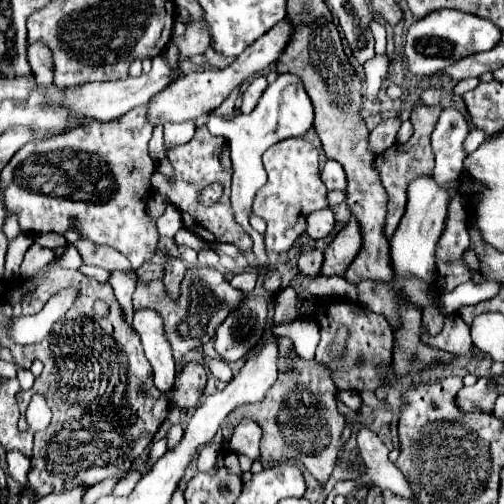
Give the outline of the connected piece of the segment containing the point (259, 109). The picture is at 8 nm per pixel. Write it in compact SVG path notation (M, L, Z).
M287 73L287 75L279 75L277 81L265 89L259 105L247 117L239 115L235 121L225 121L221 117L209 117L205 125L213 135L223 135L229 139L231 161L235 167L233 185L231 185L231 205L233 205L237 223L249 227L253 197L257 189L265 185L265 177L267 177L263 163L261 163L261 155L267 151L267 147L275 145L277 141L283 141L289 137L303 137L313 127L311 99L303 89L301 79L297 75Z

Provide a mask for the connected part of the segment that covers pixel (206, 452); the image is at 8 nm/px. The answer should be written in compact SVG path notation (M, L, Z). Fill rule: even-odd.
M209 443L209 445L205 445L205 447L201 449L201 453L199 453L199 459L197 459L197 467L199 467L199 471L203 471L203 473L211 471L211 469L215 467L217 455L219 455L219 445L217 445L217 443Z

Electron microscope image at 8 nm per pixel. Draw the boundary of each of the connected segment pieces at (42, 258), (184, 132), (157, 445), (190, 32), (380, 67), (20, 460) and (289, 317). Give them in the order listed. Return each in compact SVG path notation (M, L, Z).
M37 243L37 249L29 249L27 251L27 257L21 263L21 275L23 277L29 277L31 273L41 271L51 261L53 261L53 249L49 251L49 249L45 249L45 247L41 247Z
M185 121L185 123L177 123L177 125L165 125L165 149L171 151L179 145L189 143L193 133L195 133L193 121Z
M163 438L159 440L158 442L155 442L151 446L150 456L149 456L151 458L149 458L147 466L146 466L147 471L149 471L151 467L153 467L155 461L157 461L157 459L163 456L166 453L166 451L167 451L166 438Z
M187 29L181 37L173 39L173 45L179 49L179 59L187 59L193 55L205 53L209 49L209 33L201 33L201 29Z
M375 55L373 59L369 59L365 63L365 97L367 99L375 99L383 79L387 77L387 67L389 67L389 59L387 55Z
M17 449L7 453L7 473L19 483L25 485L25 471L29 469L29 457L21 455Z
M287 288L275 297L275 313L273 324L289 324L294 321L297 307L297 293L293 288Z

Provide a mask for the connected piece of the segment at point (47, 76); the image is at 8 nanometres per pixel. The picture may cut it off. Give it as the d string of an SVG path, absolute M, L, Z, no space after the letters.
M31 45L27 49L27 61L39 85L53 83L53 59L49 57L49 49L45 49L45 45Z

